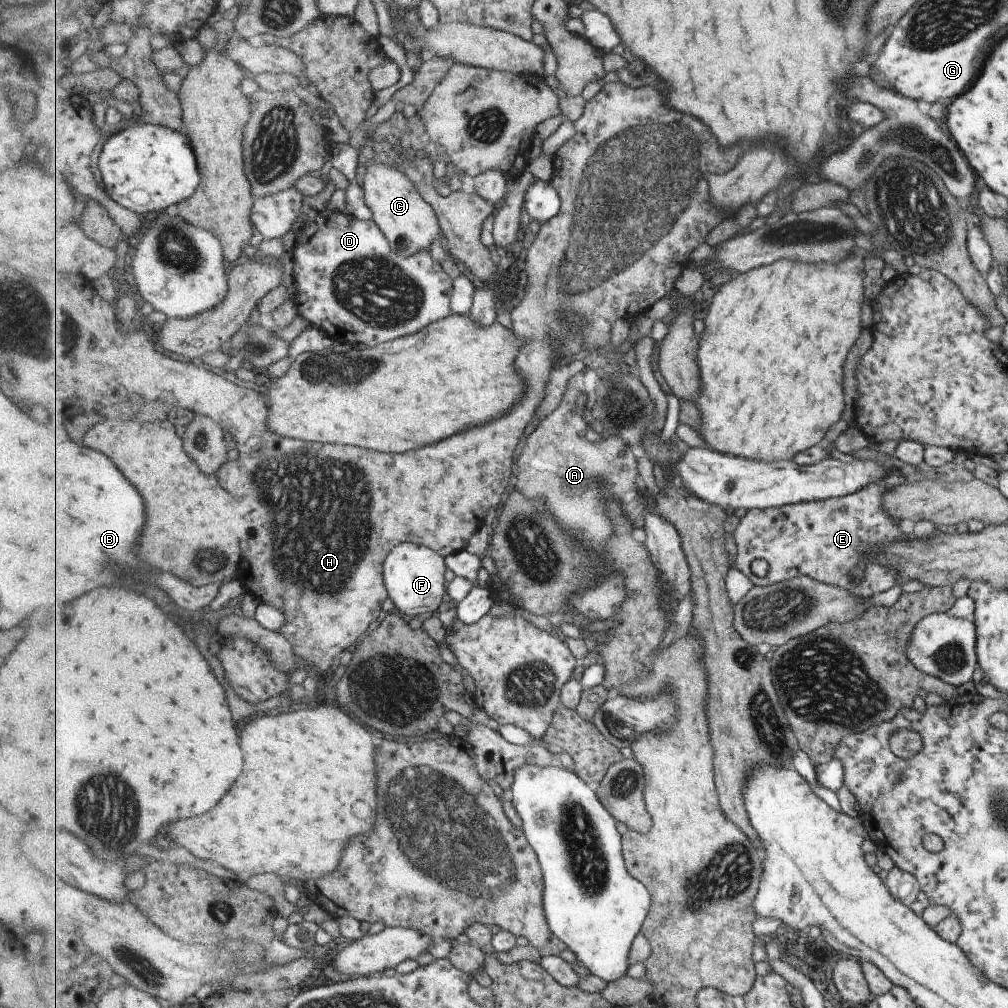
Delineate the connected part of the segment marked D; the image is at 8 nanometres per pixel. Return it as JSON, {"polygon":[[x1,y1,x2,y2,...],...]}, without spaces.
{"polygon":[[321,212,319,230,310,237,300,237,291,259,295,261,295,306,298,313,312,326,323,330,334,340,376,347,397,338,417,334,425,326,433,325,451,314,454,279,435,261,430,250,421,250,405,258,392,249,384,231,373,219,359,220,348,212]]}

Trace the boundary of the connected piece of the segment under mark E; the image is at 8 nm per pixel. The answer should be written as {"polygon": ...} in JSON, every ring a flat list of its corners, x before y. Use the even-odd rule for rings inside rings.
{"polygon":[[871,482,857,492,842,497,803,501,767,510,748,510,733,532,738,552,734,566,744,572,754,586,769,586,789,578,809,575,813,580,845,588,855,598,868,598,889,590,897,583,895,570,876,564,869,554,871,550,875,552,875,548,881,550,891,542,901,542,901,538,911,536,903,534,899,526,883,512,881,494,885,490,883,482],[755,560,768,563,768,573,762,578,755,576,751,570],[856,565,863,566,863,577,858,583,851,584,853,578,848,573]]}

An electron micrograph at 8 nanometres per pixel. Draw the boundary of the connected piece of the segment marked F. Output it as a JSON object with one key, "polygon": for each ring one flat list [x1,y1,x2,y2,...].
{"polygon":[[405,542,393,550,386,558,384,581,388,587,388,596,394,606,407,616,424,618,427,612,435,612,443,604,447,562,436,550,419,544]]}

